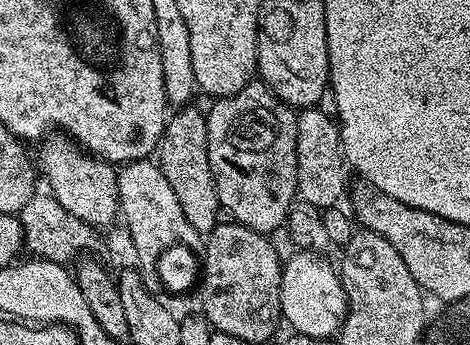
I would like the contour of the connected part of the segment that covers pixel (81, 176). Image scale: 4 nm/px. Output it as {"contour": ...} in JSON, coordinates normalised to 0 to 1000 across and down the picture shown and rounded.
{"contour":[[[115,380],[85,412],[87,467],[83,455],[83,501],[104,533],[102,557],[126,588],[134,588],[140,612],[151,612],[164,635],[177,635],[181,646],[198,655],[209,670],[221,670],[232,649],[253,629],[253,542],[249,539],[249,490],[230,467],[217,467],[198,452],[196,443],[172,429],[145,386]]]}

